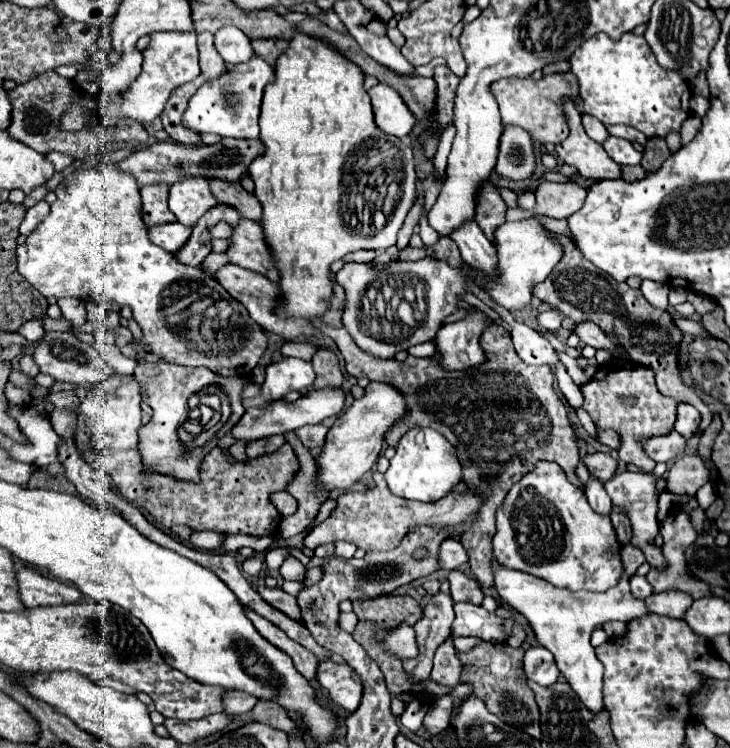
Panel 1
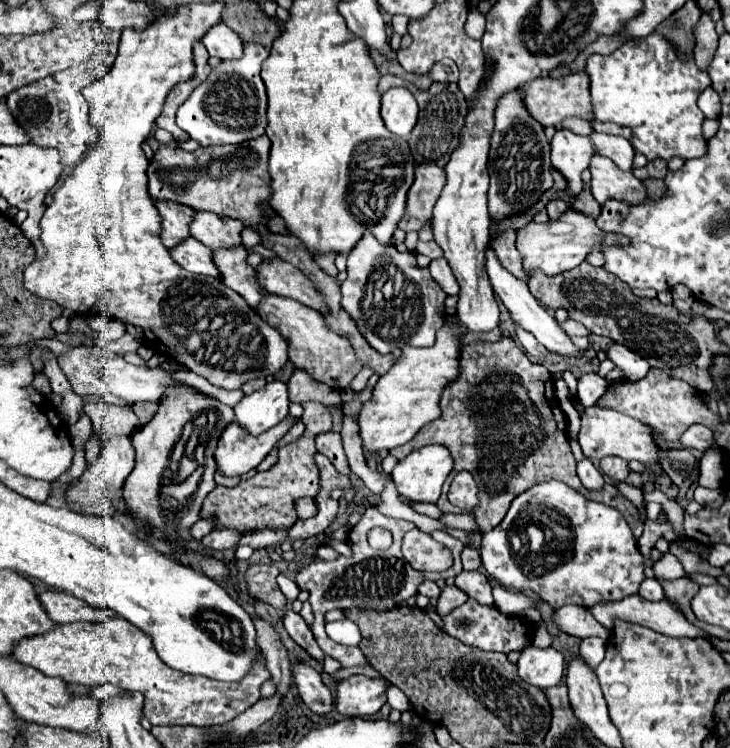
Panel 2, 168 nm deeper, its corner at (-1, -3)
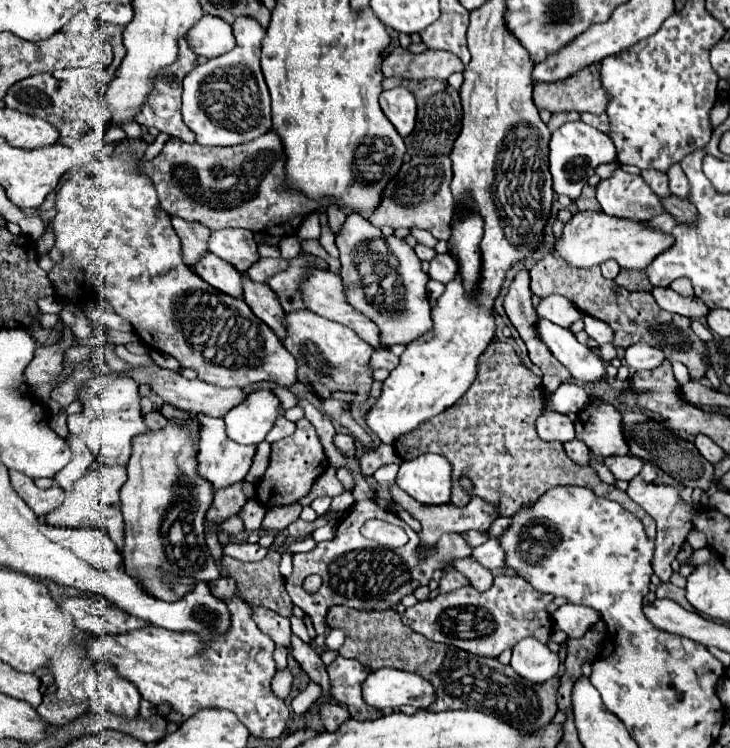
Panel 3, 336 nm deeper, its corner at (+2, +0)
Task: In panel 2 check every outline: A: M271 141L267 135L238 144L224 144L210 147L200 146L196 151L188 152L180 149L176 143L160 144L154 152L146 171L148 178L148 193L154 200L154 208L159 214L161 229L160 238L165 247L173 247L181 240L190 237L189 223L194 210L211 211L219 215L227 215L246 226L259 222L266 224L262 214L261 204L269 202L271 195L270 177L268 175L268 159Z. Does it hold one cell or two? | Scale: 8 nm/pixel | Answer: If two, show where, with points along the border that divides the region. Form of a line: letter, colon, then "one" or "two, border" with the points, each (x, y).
A: two, border (153, 199), (164, 198), (174, 200), (193, 210)

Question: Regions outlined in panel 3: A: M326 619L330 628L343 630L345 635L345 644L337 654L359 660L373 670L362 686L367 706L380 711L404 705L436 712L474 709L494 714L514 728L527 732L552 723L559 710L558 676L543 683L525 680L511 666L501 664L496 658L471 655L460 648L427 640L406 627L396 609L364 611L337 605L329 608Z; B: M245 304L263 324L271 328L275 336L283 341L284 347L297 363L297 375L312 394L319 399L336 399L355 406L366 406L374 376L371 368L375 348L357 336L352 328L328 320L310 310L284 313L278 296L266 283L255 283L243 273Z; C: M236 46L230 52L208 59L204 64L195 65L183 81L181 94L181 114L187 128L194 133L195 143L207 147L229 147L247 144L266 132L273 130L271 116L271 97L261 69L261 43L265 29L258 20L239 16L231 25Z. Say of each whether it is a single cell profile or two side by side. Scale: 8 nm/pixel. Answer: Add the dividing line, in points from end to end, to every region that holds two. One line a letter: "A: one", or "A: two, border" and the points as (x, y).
A: two, border (373, 671), (394, 667), (421, 675), (436, 693), (436, 699), (429, 708)
B: two, border (285, 313), (286, 336), (283, 341)
C: one

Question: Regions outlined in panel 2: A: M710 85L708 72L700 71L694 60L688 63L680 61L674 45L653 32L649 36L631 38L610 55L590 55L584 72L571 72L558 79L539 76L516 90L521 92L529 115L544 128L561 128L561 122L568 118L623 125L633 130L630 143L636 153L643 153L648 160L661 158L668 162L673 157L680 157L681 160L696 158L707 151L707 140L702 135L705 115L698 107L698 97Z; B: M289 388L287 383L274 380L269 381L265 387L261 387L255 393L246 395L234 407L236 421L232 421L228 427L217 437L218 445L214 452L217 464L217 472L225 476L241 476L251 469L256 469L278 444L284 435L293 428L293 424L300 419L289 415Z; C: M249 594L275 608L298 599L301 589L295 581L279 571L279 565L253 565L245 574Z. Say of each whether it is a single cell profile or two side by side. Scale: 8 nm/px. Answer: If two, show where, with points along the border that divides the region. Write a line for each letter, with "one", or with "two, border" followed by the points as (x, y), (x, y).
A: two, border (583, 73), (588, 77), (589, 81), (589, 98), (593, 120)
B: two, border (289, 415), (274, 426), (256, 435), (235, 421)
C: two, border (280, 572), (274, 578), (276, 585), (287, 600)

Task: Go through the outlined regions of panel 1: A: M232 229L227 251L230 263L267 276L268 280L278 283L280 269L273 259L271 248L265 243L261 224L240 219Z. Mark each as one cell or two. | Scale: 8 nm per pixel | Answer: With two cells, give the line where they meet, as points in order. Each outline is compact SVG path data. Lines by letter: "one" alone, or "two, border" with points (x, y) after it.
A: one

